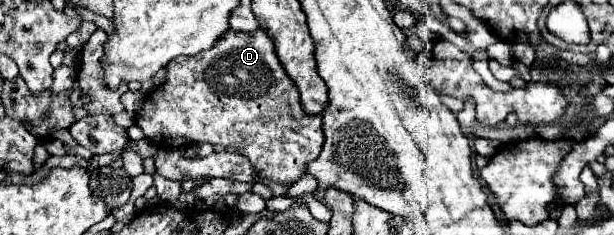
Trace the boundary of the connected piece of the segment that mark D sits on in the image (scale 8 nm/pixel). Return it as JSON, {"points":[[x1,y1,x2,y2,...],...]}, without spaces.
{"points":[[229,30,215,48,205,50,195,58,175,58,175,62,169,62,167,82,149,94,137,116,137,124,159,148,179,148,193,142,209,142,213,146,235,144,255,170,263,174,263,180,279,184,297,182,303,176,305,166,319,156,325,140,321,116,315,118,303,112,299,90,285,74,285,68,273,50,273,42,263,30,257,30,255,34]]}

